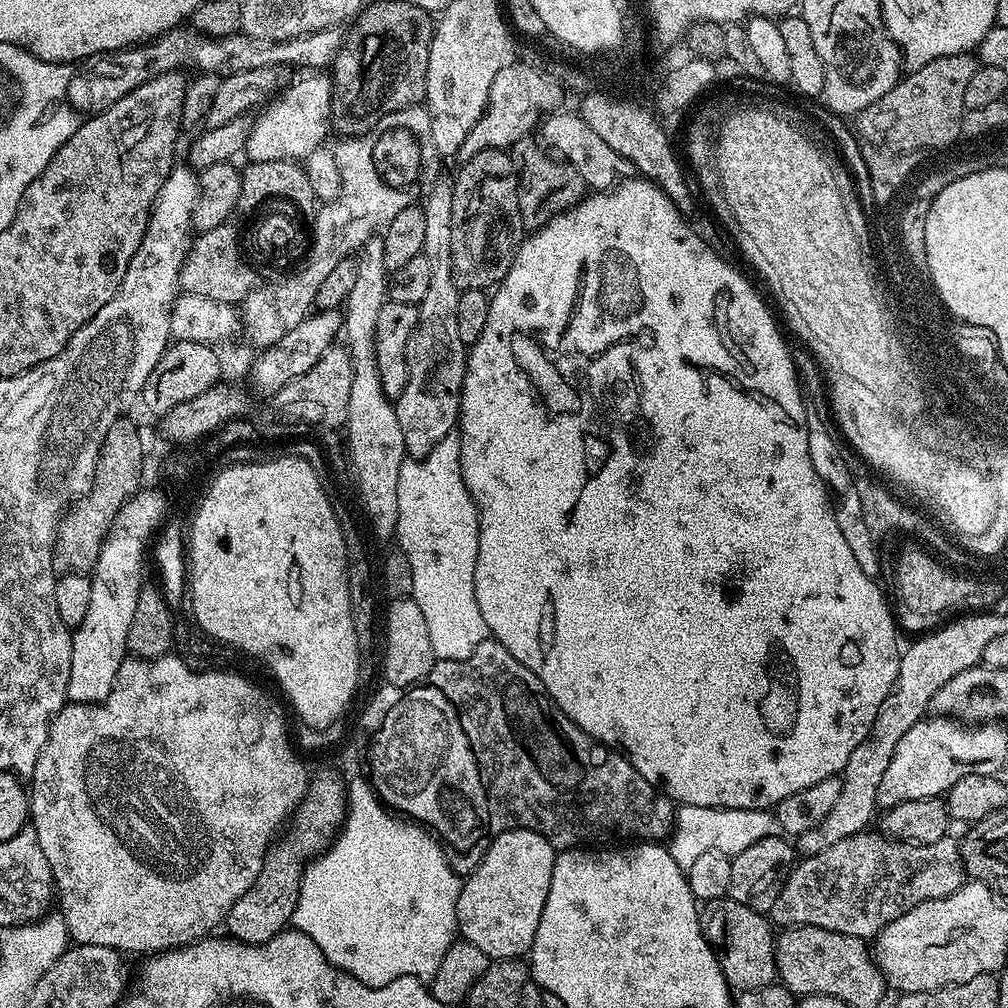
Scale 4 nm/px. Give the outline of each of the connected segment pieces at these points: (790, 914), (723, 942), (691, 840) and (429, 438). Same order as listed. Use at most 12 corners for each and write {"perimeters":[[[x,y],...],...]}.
{"perimeters":[[[951,835],[804,856],[771,919],[875,938],[965,884]],[[727,898],[703,909],[737,993],[777,979],[773,925]],[[681,804],[667,841],[681,870],[784,836],[775,811]],[[451,187],[422,204],[430,286],[394,400],[404,451],[453,435],[468,366],[450,258]]]}

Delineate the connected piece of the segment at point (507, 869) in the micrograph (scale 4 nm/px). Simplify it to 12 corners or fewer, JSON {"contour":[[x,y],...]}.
{"contour":[[494,837],[460,885],[459,935],[492,960],[531,953],[557,855]]}

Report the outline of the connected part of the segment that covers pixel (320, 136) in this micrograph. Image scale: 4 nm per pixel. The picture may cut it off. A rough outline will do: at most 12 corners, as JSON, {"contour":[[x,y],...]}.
{"contour":[[332,80],[289,83],[248,129],[252,162],[307,161],[332,128]]}

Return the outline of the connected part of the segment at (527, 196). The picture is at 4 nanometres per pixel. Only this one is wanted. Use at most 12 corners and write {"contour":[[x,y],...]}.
{"contour":[[532,138],[513,144],[528,230],[586,195],[578,170]]}

